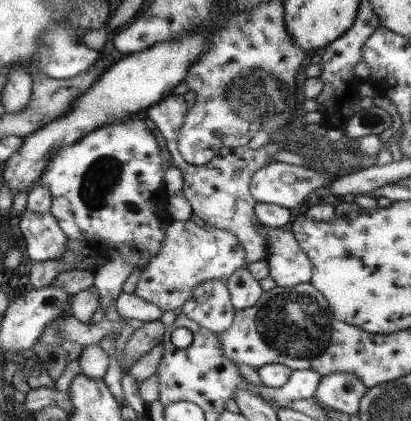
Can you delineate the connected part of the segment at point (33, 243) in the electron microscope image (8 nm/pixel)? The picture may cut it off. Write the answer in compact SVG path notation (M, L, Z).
M21 212L19 235L32 262L58 259L65 252L67 239L57 221L46 213Z

